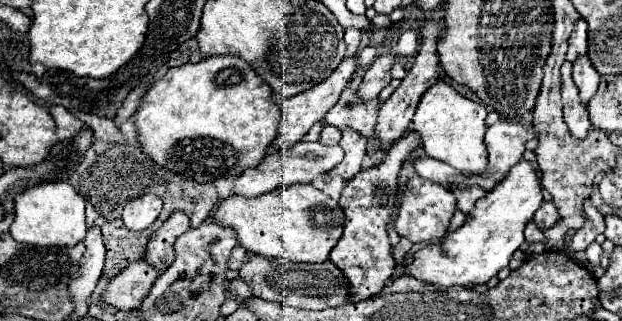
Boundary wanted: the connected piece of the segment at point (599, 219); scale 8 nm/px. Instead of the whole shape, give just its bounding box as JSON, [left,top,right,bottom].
[584,203,604,237]

